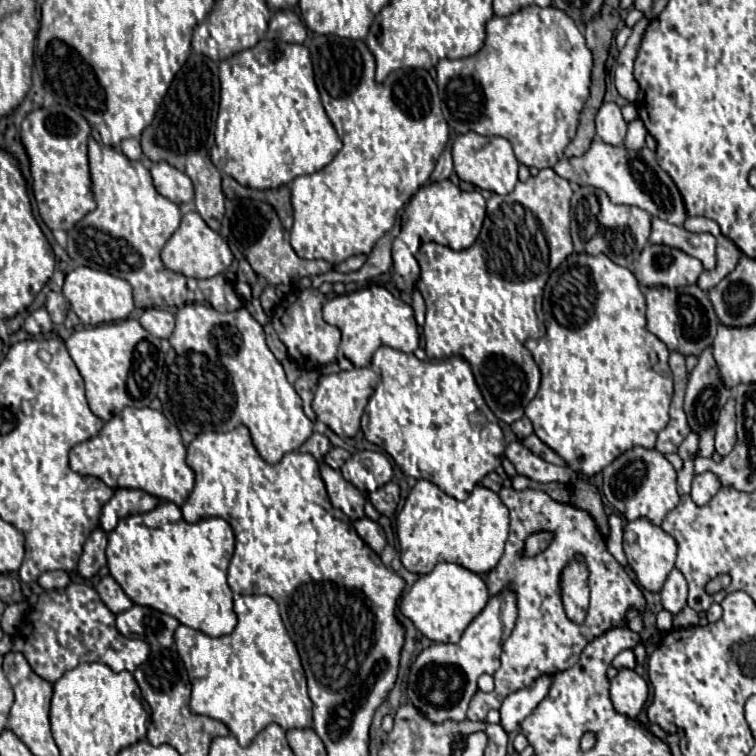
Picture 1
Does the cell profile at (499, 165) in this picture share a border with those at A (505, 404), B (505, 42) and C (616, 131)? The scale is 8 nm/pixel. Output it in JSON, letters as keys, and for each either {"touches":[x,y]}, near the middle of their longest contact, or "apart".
{"A":{"touches":[505,194]},"B":{"touches":[494,136]},"C":"apart"}

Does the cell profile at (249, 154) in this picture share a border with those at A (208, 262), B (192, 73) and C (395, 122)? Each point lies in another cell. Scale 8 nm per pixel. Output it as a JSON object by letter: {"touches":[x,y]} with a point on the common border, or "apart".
{"A":"apart","B":{"touches":[215,122]},"C":{"touches":[328,118]}}

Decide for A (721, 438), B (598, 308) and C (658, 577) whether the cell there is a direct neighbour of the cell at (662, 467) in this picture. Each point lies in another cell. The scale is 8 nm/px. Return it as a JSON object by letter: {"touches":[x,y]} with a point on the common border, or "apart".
{"A":"apart","B":{"touches":[625,452]},"C":{"touches":[647,519]}}

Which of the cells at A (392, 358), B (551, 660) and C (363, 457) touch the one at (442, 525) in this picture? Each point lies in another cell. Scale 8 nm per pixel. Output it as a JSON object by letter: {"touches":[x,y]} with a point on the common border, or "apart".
{"A":{"touches":[444,491]},"B":{"touches":[508,531]},"C":"apart"}

